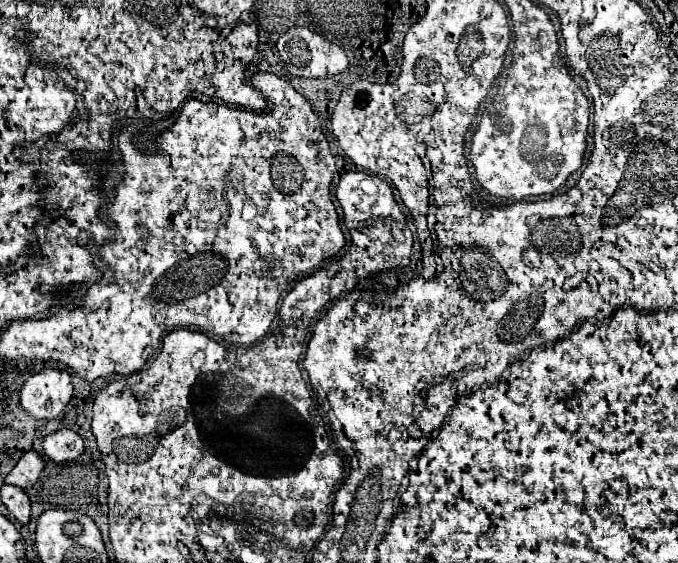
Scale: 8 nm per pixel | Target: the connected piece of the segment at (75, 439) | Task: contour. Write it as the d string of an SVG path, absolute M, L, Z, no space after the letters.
M59 429L47 435L43 441L43 455L55 463L73 461L79 455L83 455L83 451L85 451L85 443L81 435L77 435L71 429Z

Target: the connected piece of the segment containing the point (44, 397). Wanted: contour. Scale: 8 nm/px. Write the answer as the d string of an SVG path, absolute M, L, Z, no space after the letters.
M43 369L25 381L21 407L37 419L55 419L71 397L71 375L63 369Z

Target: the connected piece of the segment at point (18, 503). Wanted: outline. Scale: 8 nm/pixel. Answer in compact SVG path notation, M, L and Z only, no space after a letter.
M3 485L3 487L1 487L1 501L7 505L7 509L15 515L15 519L17 519L21 525L27 525L27 523L29 523L31 503L29 503L27 493L25 493L21 487Z

